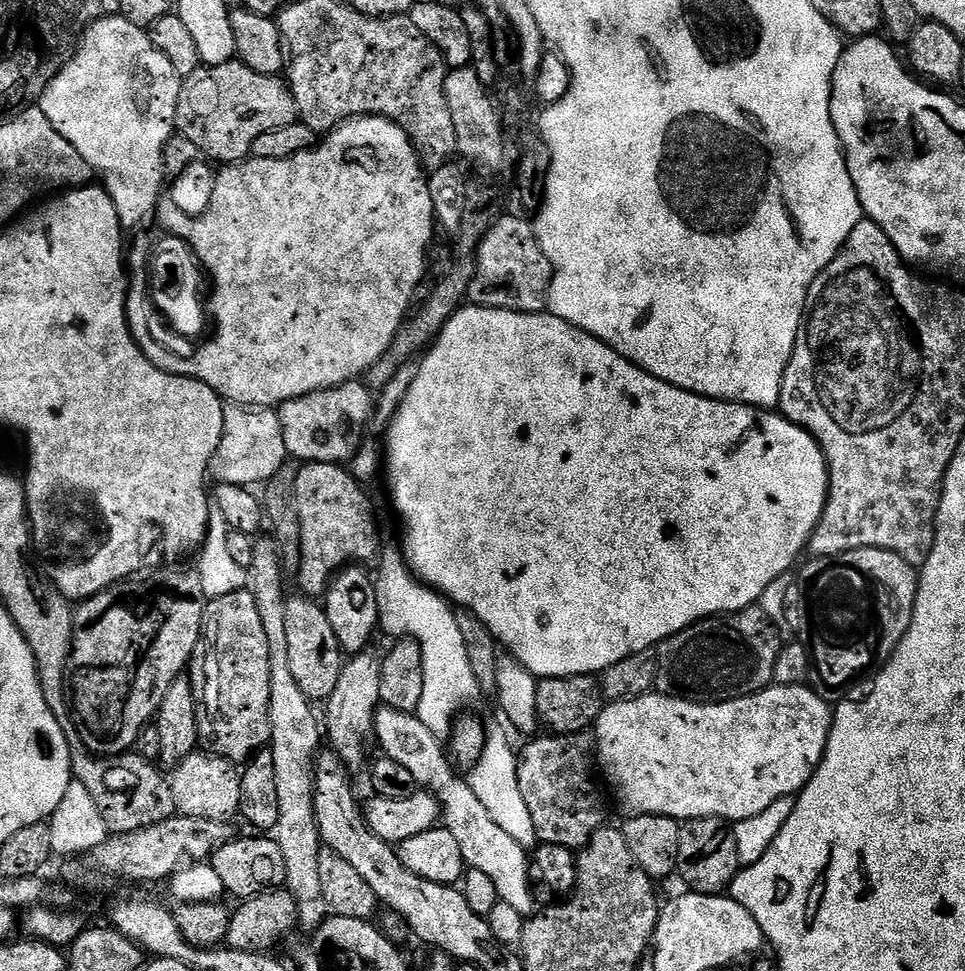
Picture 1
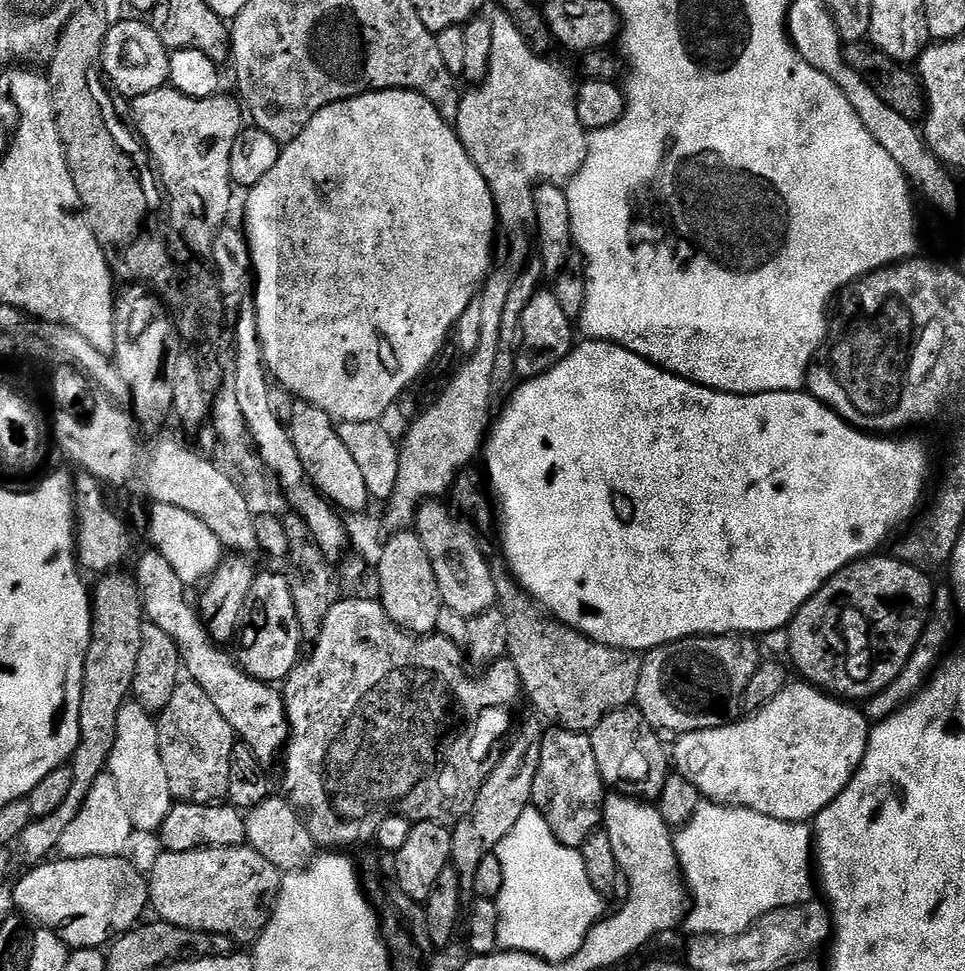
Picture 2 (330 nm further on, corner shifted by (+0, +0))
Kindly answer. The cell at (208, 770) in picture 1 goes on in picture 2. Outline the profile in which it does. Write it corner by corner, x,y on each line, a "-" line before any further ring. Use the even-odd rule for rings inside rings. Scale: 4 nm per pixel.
180,682
155,723
170,794
185,804
223,801
227,797
230,782
230,754
238,743
238,737
230,722
218,714
218,706
206,698
206,690
202,690
202,686
195,682

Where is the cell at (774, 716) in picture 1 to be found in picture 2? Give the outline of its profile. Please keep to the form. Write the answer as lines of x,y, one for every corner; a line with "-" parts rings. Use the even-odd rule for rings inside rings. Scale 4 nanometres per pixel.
789,683
778,698
758,712
745,715
745,720
723,724
721,728
707,728
687,732
675,741
674,768
700,791
705,801
749,808
770,818
791,824
815,821
820,811
852,781
868,745
869,725
859,707
841,702
837,697
807,683

